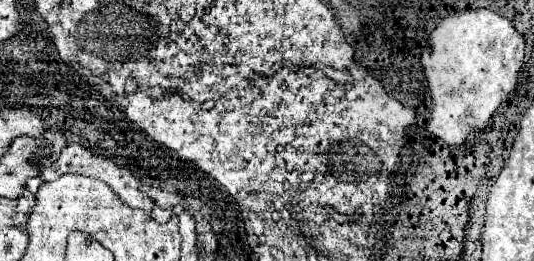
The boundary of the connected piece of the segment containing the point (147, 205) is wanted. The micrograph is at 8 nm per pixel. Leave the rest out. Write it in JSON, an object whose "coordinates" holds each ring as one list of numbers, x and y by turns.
{"coordinates":[[69,143,69,145,61,151,57,163,55,163,53,167,45,169,45,171,41,173,41,177,43,177,45,181,53,181,53,179,57,179,57,177,61,177,61,175,65,175,65,173,77,173,77,175,101,179,101,181,105,181,105,183,119,195,119,199,125,201,127,205,131,205,131,207,135,207,135,209,143,209,143,211,147,211,147,213,155,213,155,203,153,203,147,195,143,195,143,193,139,191,141,181,137,179,137,175,133,175,127,167,115,163,115,159,111,159,111,157,93,153,93,151,85,149,85,147,79,145,79,143]]}

